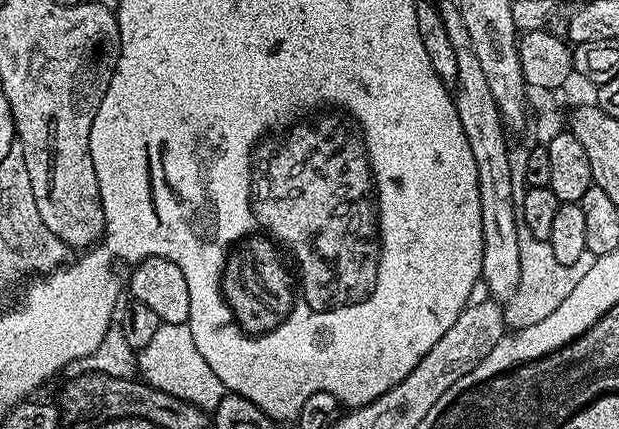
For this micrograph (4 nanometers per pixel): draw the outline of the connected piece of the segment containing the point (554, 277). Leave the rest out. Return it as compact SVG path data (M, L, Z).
M522 226L517 233L517 241L521 249L519 287L505 303L505 323L512 332L525 329L529 325L537 325L537 321L545 321L545 317L549 317L549 313L553 313L553 309L557 309L557 305L561 305L561 301L565 301L565 297L573 293L577 281L581 281L581 277L589 273L596 261L596 256L588 253L577 257L573 265L561 265L561 261L553 257L550 243L546 239L533 237L533 233L529 233L529 229Z

